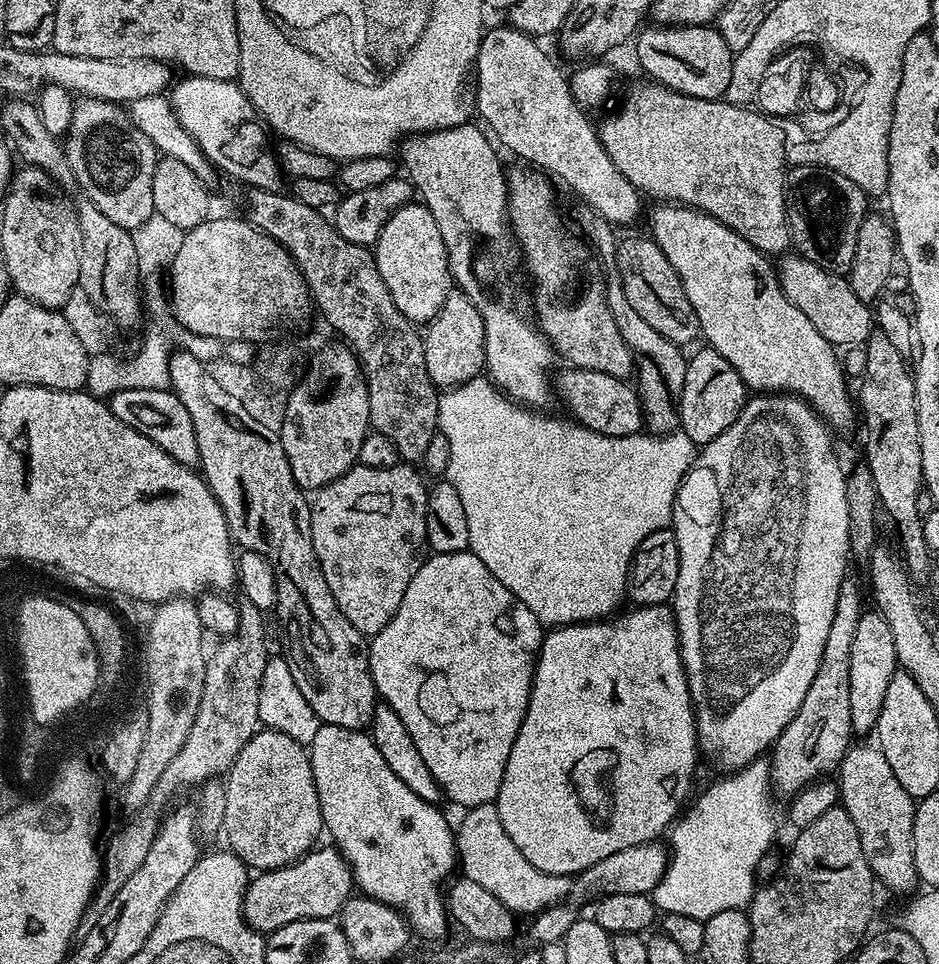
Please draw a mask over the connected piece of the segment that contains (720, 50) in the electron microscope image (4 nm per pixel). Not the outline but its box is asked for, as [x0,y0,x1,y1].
[634,24,734,99]

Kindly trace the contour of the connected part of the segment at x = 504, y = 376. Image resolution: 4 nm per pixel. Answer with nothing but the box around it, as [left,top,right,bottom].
[398,123,554,410]

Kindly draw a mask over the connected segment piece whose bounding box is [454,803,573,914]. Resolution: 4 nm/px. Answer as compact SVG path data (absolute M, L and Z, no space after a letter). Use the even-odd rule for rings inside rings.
M495 803L483 804L467 809L460 820L460 828L455 829L456 855L459 871L470 882L478 882L482 890L490 890L502 906L506 906L513 914L528 912L535 914L553 904L567 901L568 892L572 889L573 877L545 874L538 870L514 846L510 834L506 834L506 826L502 826L502 818L498 818Z

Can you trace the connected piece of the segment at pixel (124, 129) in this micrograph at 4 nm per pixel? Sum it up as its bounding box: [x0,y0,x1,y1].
[63,96,158,230]

